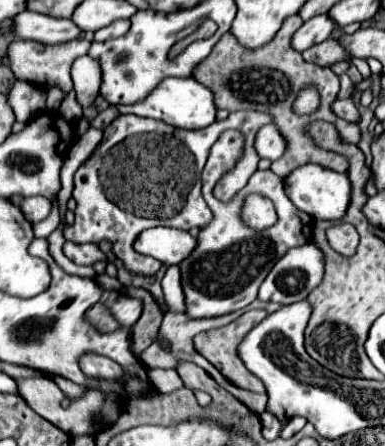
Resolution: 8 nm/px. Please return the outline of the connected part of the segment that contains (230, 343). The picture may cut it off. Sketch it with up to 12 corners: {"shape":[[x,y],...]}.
{"shape":[[232,328],[198,334],[194,348],[232,384],[264,392]]}

